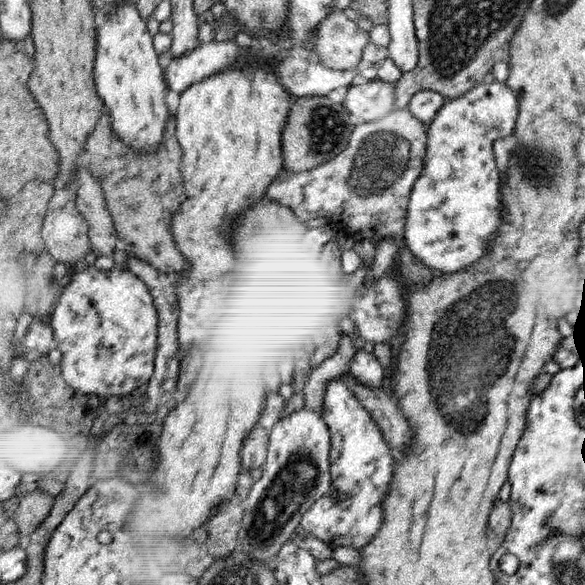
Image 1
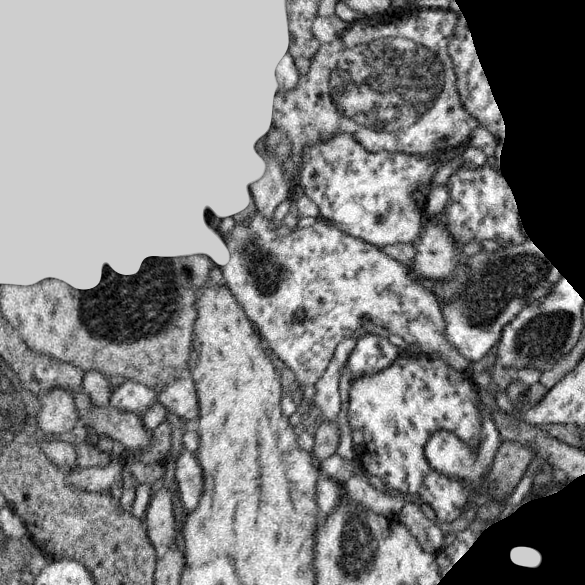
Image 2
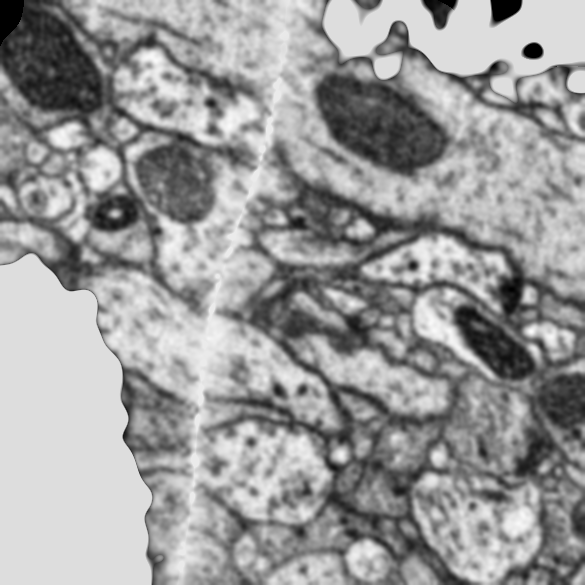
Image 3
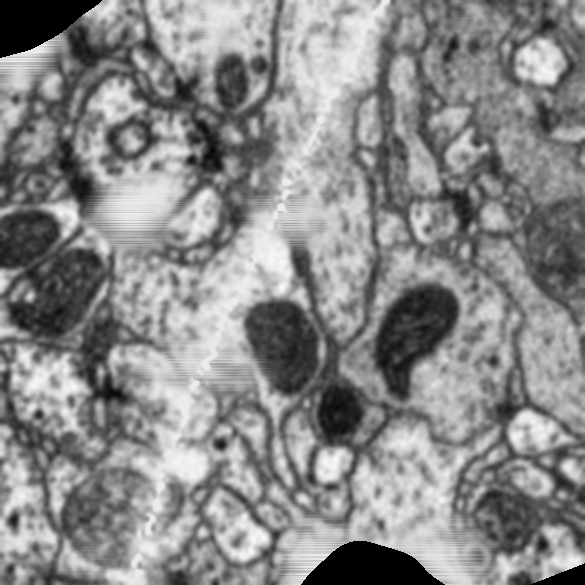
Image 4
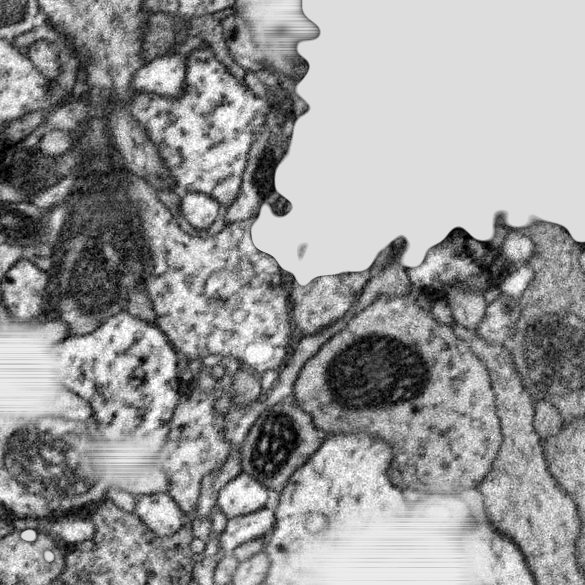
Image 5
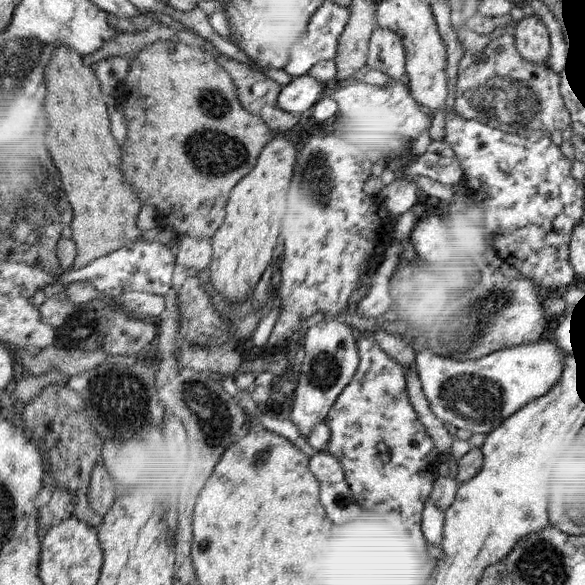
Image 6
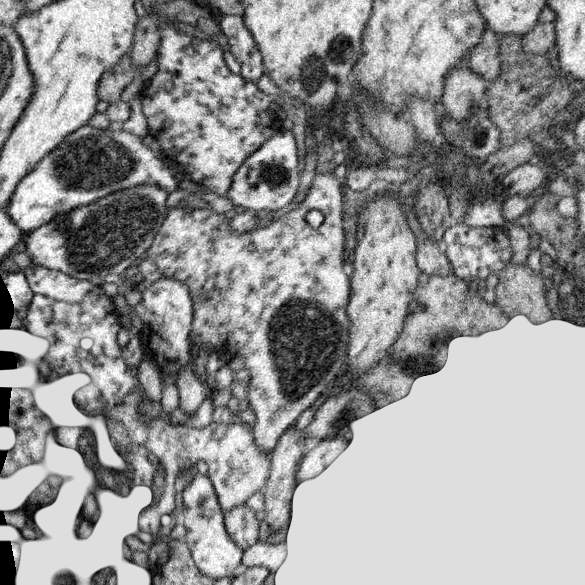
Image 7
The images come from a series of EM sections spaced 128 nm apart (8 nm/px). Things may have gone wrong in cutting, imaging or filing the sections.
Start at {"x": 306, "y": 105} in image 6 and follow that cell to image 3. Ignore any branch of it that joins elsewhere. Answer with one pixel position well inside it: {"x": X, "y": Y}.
{"x": 101, "y": 166}

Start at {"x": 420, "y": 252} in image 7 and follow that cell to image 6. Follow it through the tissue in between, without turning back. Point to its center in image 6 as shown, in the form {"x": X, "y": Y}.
{"x": 194, "y": 254}

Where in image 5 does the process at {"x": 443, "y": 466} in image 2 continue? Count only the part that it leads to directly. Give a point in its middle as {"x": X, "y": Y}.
{"x": 164, "y": 75}

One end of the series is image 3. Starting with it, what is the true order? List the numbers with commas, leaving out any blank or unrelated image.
3, 1, 5, 2, 4, 7, 6

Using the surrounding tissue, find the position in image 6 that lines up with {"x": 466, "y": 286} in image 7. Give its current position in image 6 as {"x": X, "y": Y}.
{"x": 160, "y": 234}

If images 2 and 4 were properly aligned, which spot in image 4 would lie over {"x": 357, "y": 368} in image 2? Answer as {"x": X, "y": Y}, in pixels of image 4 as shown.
{"x": 195, "y": 221}

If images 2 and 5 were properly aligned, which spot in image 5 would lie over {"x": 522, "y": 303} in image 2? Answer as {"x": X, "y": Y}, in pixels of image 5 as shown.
{"x": 43, "y": 203}

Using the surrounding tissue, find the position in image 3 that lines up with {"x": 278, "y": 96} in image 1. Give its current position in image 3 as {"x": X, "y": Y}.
{"x": 86, "y": 258}

